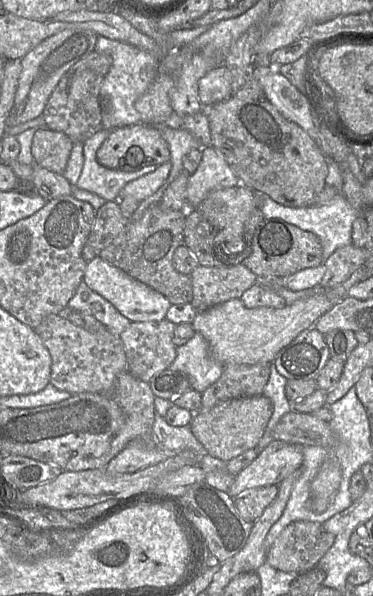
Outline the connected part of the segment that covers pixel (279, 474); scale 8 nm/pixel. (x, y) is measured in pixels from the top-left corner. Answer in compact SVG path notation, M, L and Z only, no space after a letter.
M272 440L249 466L236 475L228 494L235 498L252 488L278 486L284 478L300 469L302 446Z

